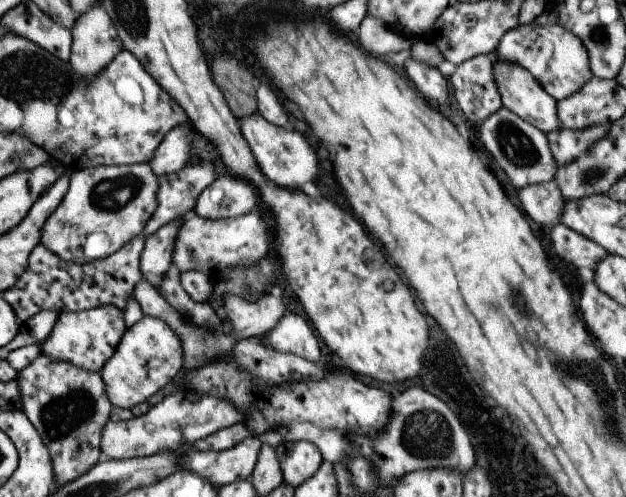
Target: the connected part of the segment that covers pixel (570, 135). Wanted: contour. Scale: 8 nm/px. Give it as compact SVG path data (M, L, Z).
M609 123L604 125L592 125L582 131L572 131L571 129L558 128L556 131L546 133L548 149L552 154L552 159L556 167L562 167L567 163L572 163L586 149L590 149L604 133L608 133Z

